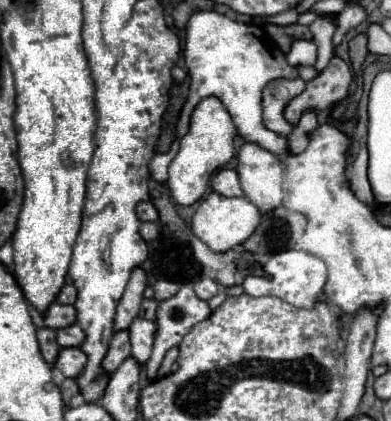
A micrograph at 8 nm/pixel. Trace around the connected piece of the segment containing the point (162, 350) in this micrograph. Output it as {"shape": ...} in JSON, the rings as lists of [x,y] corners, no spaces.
{"shape":[[[182,286],[176,296],[162,300],[156,308],[156,336],[152,356],[146,364],[148,378],[154,378],[166,352],[182,342],[188,330],[212,314],[208,302],[200,300],[192,286]]]}

